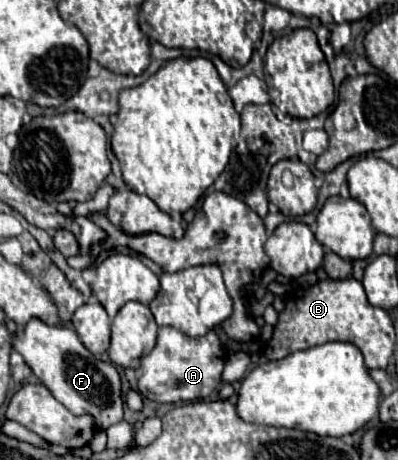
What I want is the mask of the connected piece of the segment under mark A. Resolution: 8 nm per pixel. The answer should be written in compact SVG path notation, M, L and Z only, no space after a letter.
M161 327L155 349L141 359L141 367L139 367L139 393L141 395L149 395L153 401L159 401L159 403L189 403L189 401L205 399L221 383L223 363L225 363L225 353L223 353L221 341L219 341L215 331L209 331L207 335L193 339L189 335L183 335L179 329Z

